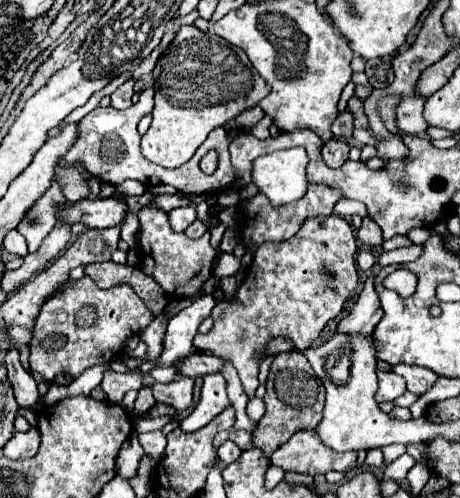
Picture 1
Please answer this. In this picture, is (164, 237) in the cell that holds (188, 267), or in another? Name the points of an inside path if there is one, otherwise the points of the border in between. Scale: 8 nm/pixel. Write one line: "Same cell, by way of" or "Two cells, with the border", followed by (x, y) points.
Same cell, by way of (181, 247)

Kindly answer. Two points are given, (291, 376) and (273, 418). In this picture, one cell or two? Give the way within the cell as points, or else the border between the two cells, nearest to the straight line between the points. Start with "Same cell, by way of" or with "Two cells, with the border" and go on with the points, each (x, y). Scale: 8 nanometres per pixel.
Same cell, by way of (293, 413)

